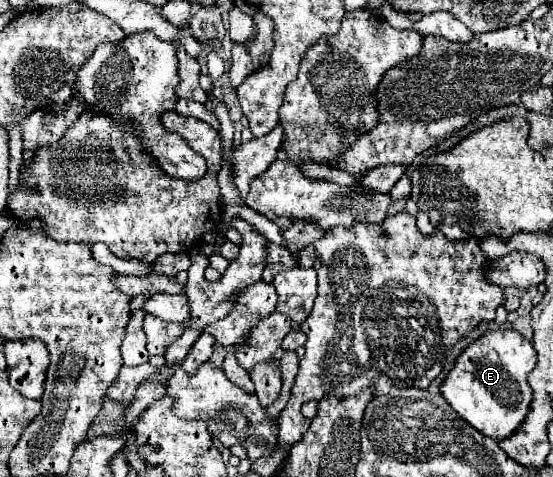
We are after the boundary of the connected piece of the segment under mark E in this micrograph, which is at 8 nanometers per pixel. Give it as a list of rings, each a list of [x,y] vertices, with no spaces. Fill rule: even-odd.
[[[487,332],[457,358],[455,368],[441,384],[441,394],[451,404],[451,408],[483,436],[505,440],[525,422],[529,414],[533,390],[527,384],[527,376],[537,364],[535,356],[537,352],[533,344],[521,338],[519,332]]]

